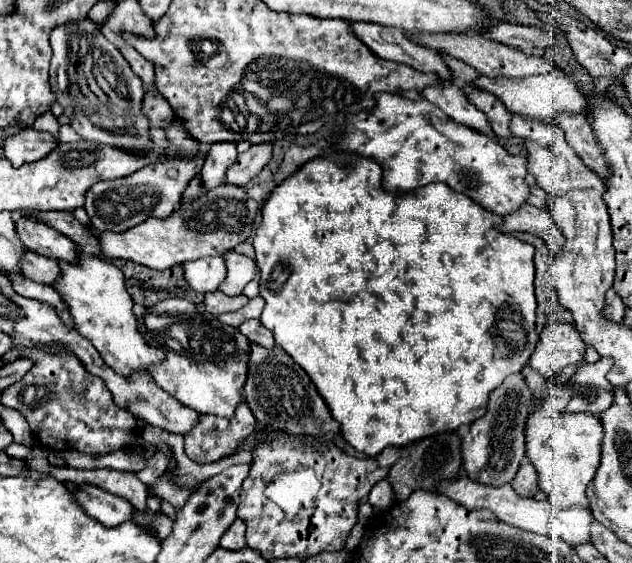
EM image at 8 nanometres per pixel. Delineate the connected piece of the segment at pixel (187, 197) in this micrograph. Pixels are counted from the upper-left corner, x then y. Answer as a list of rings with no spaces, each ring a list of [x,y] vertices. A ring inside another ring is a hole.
[[[196,177],[196,179],[192,179],[188,191],[184,191],[184,201],[196,201],[204,191],[206,189],[200,185],[200,177]]]

